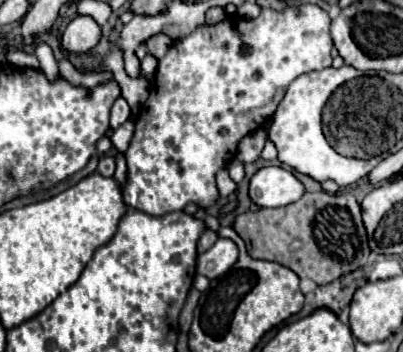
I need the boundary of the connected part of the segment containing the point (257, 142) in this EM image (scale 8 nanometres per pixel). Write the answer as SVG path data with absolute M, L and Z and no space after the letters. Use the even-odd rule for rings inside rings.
M262 129L246 135L240 145L238 145L238 159L244 161L244 163L254 163L260 159L260 153L264 149L264 143L266 143L266 135Z

